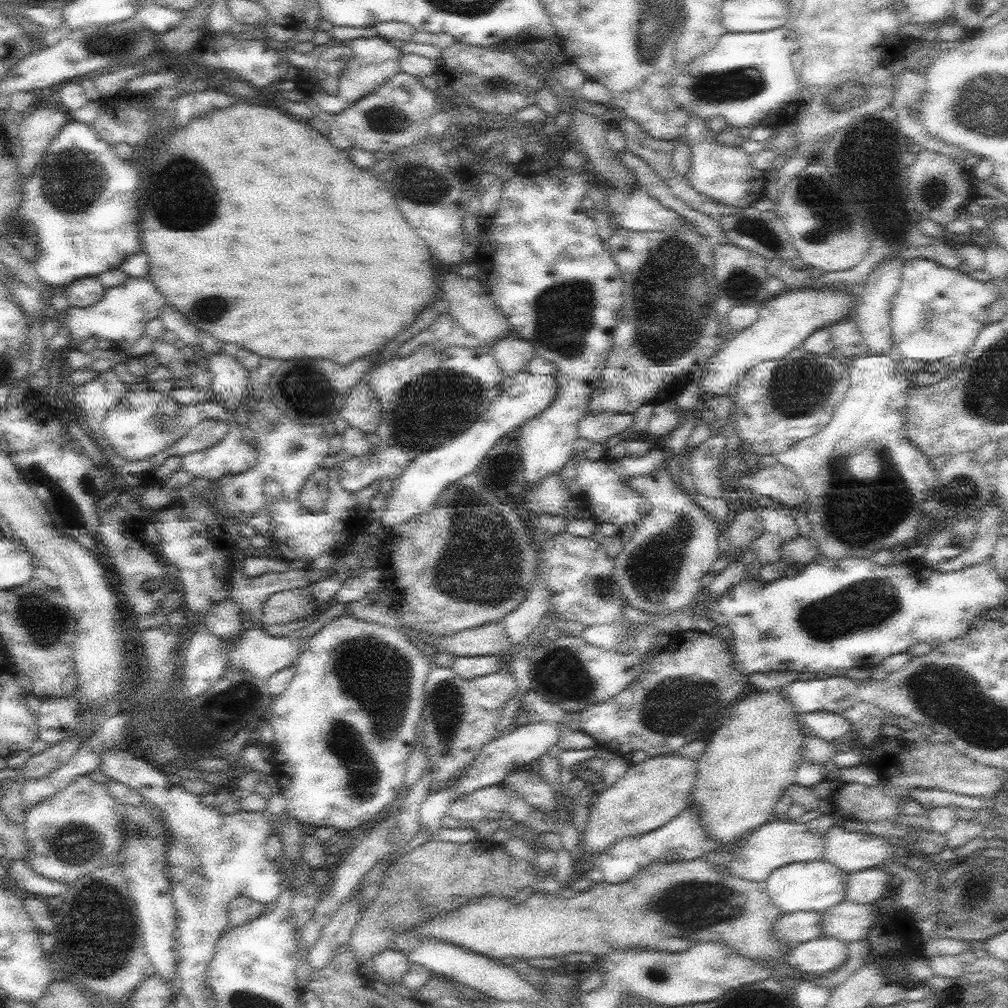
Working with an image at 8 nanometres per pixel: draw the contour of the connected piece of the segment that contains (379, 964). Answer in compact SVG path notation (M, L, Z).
M389 946L381 954L377 954L377 958L373 958L369 974L389 986L391 982L395 982L395 984L403 982L403 976L407 974L409 966L411 964L409 964L407 956L401 950L395 950Z

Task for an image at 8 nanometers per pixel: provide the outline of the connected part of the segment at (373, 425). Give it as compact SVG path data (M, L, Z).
M361 378L345 398L343 408L339 410L339 420L343 420L349 428L357 428L365 434L377 432L377 422L381 416L381 404L377 394L367 386L367 378Z

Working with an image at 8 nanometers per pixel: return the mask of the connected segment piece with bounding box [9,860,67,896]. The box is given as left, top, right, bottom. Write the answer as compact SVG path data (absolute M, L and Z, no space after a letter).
M13 862L9 866L9 876L15 876L17 884L23 888L27 894L39 894L39 896L55 896L55 894L65 894L67 886L57 884L47 880L45 876L39 876L37 872L29 872L25 862Z

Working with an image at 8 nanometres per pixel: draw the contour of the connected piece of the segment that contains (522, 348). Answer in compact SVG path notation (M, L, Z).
M507 336L497 340L497 344L493 344L493 356L503 376L511 378L511 376L519 376L519 372L529 370L529 362L537 354L527 340L521 340L517 336Z

